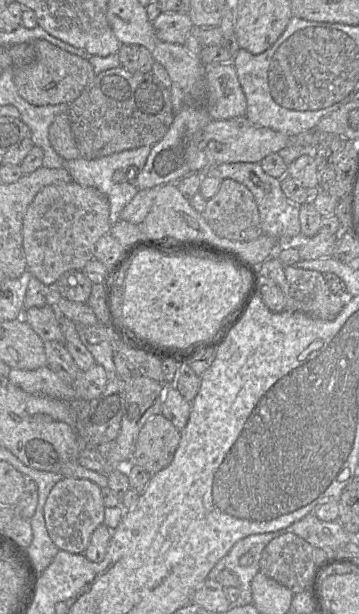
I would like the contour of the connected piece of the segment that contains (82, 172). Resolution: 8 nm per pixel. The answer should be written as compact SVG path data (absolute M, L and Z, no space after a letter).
M141 146L96 159L85 159L80 157L78 159L65 161L63 167L71 175L73 182L84 187L95 188L106 195L109 201L109 221L112 227L113 224L121 220L120 213L122 209L138 192L137 179L139 173L145 166L150 151L151 146Z

